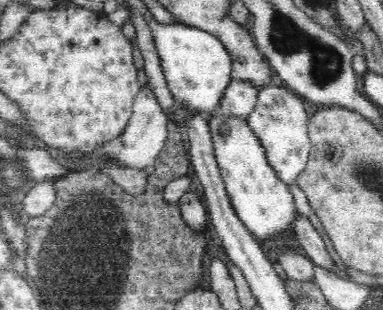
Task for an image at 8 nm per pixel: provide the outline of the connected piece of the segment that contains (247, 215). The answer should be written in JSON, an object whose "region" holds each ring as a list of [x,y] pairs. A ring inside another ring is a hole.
{"region":[[[214,113],[209,121],[215,160],[219,165],[227,196],[237,217],[260,242],[271,240],[275,234],[287,230],[298,212],[289,185],[283,182],[267,160],[259,138],[243,117],[225,117]]]}

